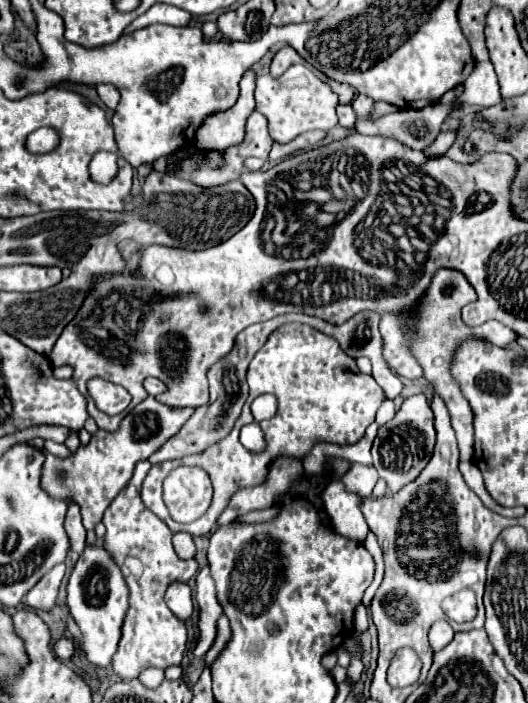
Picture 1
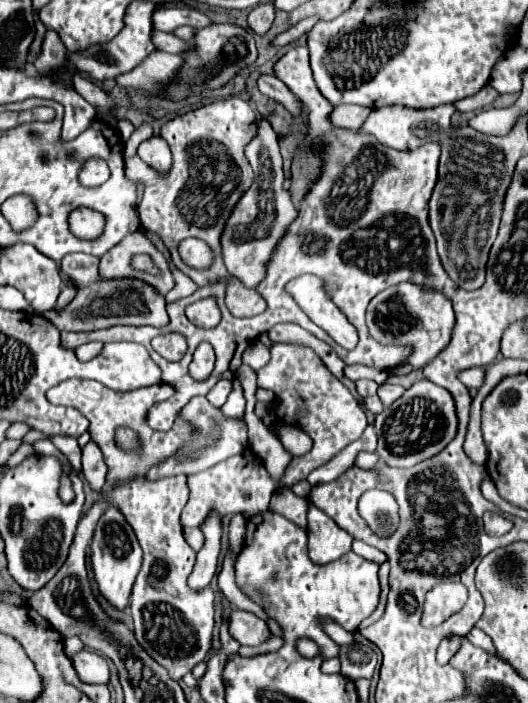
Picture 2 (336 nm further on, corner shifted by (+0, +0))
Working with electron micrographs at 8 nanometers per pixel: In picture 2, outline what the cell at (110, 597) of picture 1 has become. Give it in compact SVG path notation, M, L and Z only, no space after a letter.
M108 508L94 530L92 536L92 544L90 544L90 564L92 564L92 572L94 572L94 580L98 584L98 592L102 598L106 598L116 610L126 610L130 604L130 592L132 592L132 584L136 580L136 574L140 570L142 564L142 548L132 532L132 528L128 526L128 522L124 520L124 516L116 510L116 508Z

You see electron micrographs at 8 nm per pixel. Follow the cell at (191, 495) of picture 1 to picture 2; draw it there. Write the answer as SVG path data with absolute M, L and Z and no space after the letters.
M138 476L108 492L108 504L124 514L144 550L144 562L134 582L130 604L134 636L138 644L168 670L172 680L180 680L206 658L214 630L214 592L210 588L192 592L186 586L196 560L180 526L180 512L186 506L189 494L186 476L160 480Z

